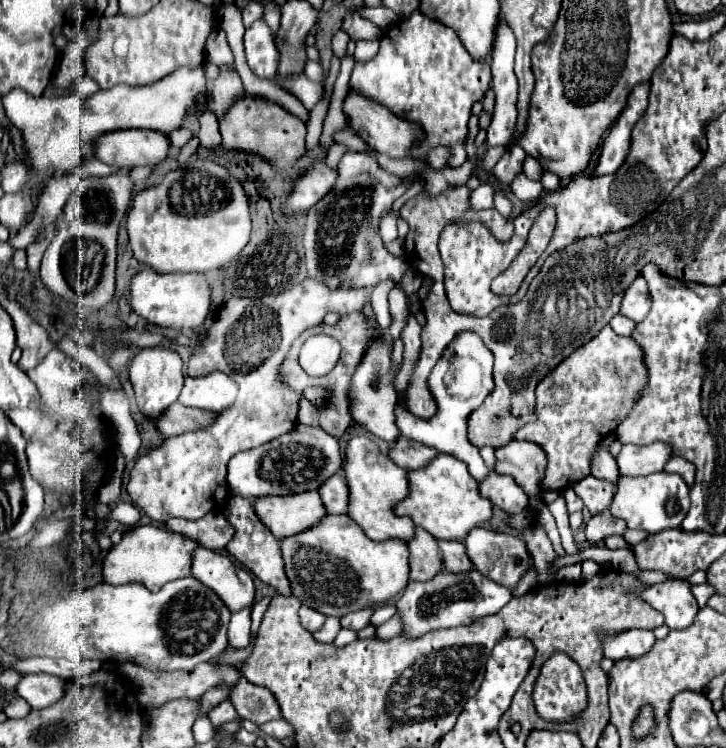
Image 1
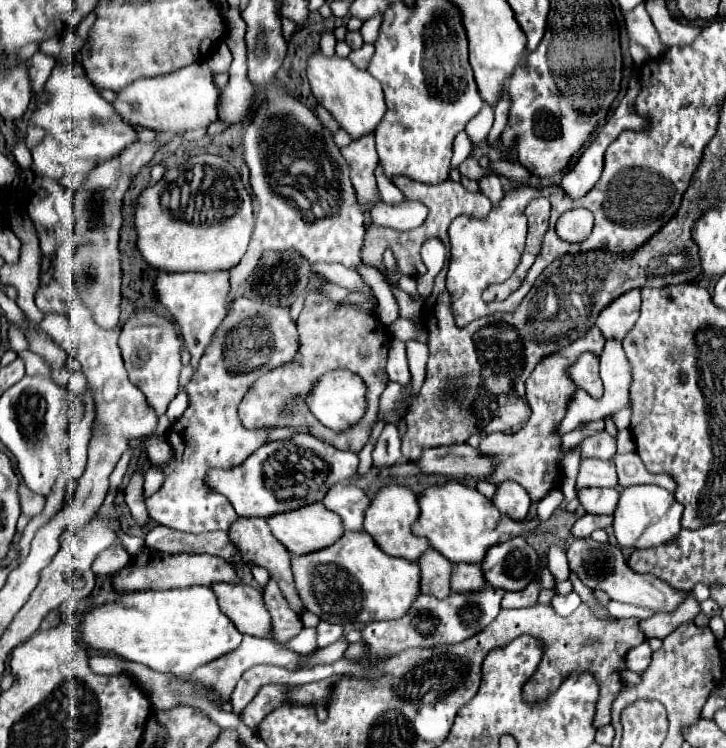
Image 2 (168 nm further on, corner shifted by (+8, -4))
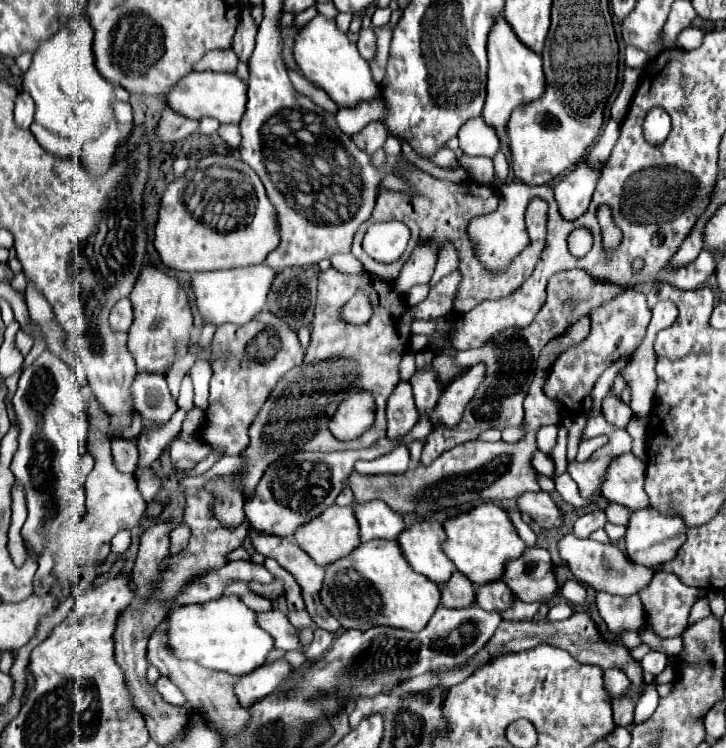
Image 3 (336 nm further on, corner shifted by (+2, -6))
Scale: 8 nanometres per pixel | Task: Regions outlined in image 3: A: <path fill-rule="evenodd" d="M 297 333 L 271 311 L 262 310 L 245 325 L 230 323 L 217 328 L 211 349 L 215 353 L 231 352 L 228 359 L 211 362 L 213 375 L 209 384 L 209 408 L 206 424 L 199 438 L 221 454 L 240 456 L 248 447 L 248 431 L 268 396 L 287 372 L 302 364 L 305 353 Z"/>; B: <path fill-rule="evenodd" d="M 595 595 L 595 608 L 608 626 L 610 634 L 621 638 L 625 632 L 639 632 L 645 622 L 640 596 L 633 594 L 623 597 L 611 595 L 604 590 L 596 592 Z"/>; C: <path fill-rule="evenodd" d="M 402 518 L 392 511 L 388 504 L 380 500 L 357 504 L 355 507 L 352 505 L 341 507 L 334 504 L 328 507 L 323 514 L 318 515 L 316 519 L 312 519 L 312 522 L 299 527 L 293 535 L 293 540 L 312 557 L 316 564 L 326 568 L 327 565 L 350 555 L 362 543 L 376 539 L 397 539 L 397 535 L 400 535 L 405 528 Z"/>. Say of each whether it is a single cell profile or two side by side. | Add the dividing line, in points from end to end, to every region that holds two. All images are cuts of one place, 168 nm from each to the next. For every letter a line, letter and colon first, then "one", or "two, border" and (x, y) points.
A: one
B: one
C: two, border (354, 507), (360, 539), (363, 542)

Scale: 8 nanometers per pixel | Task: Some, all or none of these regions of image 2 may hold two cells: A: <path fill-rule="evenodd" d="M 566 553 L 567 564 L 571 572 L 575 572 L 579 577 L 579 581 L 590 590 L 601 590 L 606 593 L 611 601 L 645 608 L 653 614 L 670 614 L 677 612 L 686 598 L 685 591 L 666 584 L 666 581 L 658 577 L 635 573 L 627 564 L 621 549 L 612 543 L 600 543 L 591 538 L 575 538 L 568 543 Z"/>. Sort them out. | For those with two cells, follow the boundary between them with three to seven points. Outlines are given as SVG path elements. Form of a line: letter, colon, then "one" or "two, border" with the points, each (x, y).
A: one

